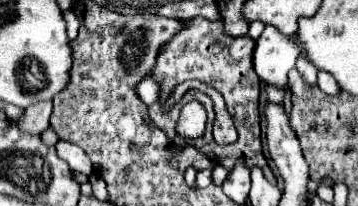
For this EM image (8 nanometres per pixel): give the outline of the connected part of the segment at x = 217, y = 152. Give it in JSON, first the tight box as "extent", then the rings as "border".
{"extent":[151,17,275,185],"border":[[[203,17],[181,21],[183,27],[179,33],[175,33],[157,53],[157,61],[151,69],[151,77],[159,83],[159,103],[169,97],[173,87],[177,83],[183,83],[187,79],[197,79],[213,89],[217,89],[227,105],[227,111],[233,117],[235,129],[239,133],[239,139],[233,145],[213,145],[213,135],[205,133],[205,137],[191,141],[199,151],[207,153],[215,163],[223,165],[225,169],[231,169],[239,157],[245,157],[249,167],[259,167],[263,175],[275,185],[275,177],[267,165],[267,159],[263,157],[261,149],[261,115],[259,115],[259,93],[261,93],[261,81],[251,65],[251,53],[255,49],[255,41],[247,35],[243,37],[227,37],[223,33],[221,21],[207,21]]]}

